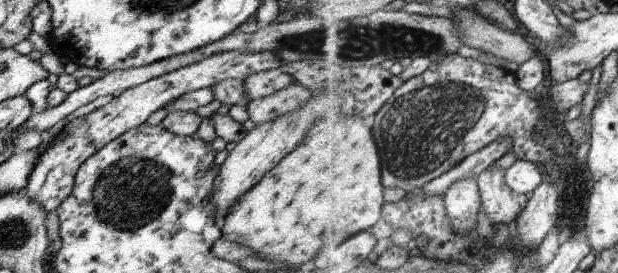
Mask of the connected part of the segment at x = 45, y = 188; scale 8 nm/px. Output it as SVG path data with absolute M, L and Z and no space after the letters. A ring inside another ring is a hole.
M221 51L193 64L146 80L137 86L129 87L111 98L106 105L96 108L83 117L62 123L63 128L59 130L62 132L60 138L49 140L44 144L44 150L38 155L35 166L30 170L23 192L29 200L39 203L46 214L53 212L71 192L74 174L79 165L115 137L141 125L151 112L164 108L166 104L186 92L210 88L212 84L225 79L242 81L246 76L267 69L277 69L281 64L283 62L280 58L271 51Z

